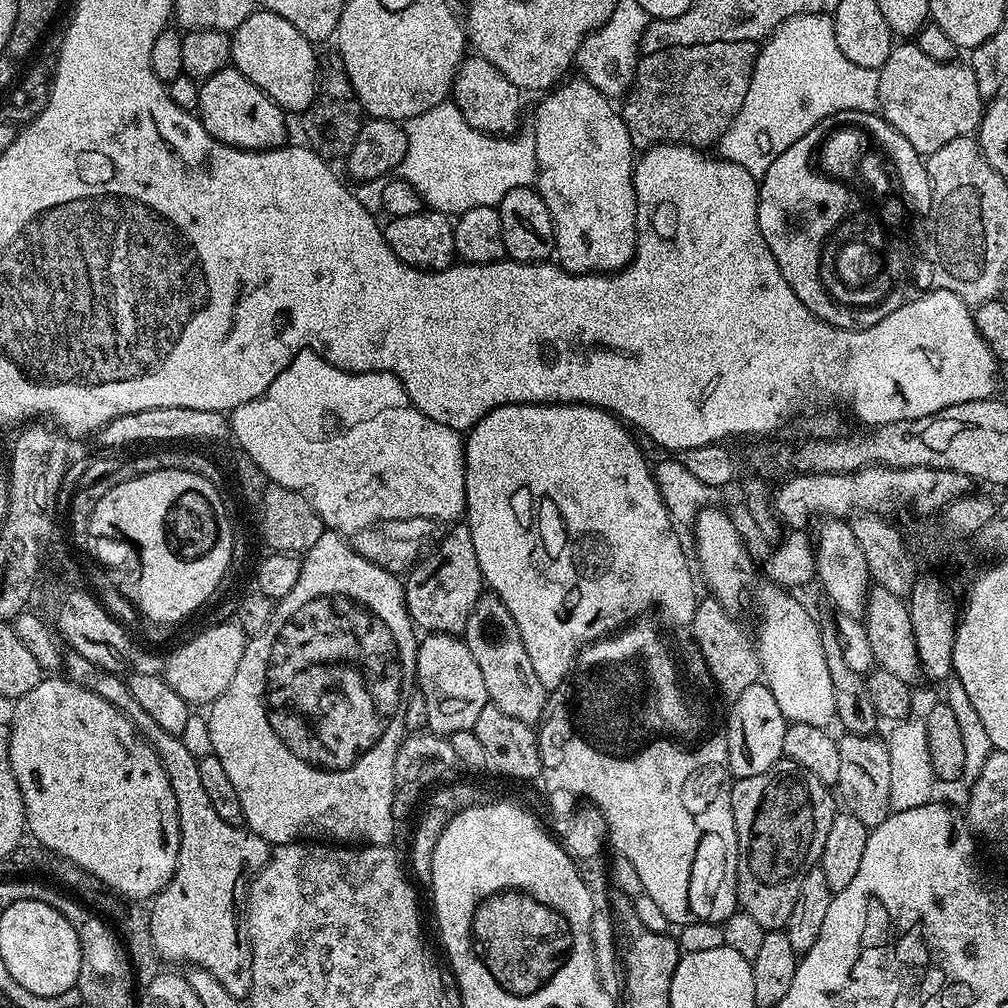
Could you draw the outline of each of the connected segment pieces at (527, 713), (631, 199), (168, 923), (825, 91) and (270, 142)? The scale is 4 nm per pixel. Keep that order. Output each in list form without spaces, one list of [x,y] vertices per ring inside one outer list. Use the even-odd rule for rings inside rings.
[[[485,591],[478,602],[474,602],[474,610],[470,610],[462,639],[470,654],[474,654],[478,670],[482,670],[490,703],[498,706],[502,714],[518,718],[518,722],[535,725],[545,715],[544,703],[545,706],[549,703],[550,696],[538,679],[538,674],[534,674],[530,654],[526,654],[526,646],[522,646],[522,634],[518,634],[518,622],[514,622],[514,614],[506,610],[506,602],[502,602],[495,592]]]
[[[575,78],[576,80],[565,79],[559,86],[551,89],[543,97],[544,100],[536,108],[536,128],[534,135],[536,137],[536,183],[540,196],[546,202],[550,210],[550,218],[554,222],[556,231],[556,250],[555,259],[561,268],[567,272],[577,274],[611,274],[619,272],[621,268],[632,263],[632,255],[636,252],[636,191],[632,185],[632,169],[634,167],[634,145],[630,134],[624,125],[623,115],[618,111],[611,99],[602,95],[598,89],[591,84],[589,80]]]
[[[69,651],[64,657],[63,675],[67,679],[72,680],[78,686],[82,686],[86,690],[90,690],[94,694],[98,694],[98,698],[106,698],[106,702],[110,702],[110,706],[114,706],[126,719],[133,724],[136,731],[139,732],[141,738],[146,741],[154,750],[154,754],[158,754],[158,758],[162,762],[162,766],[166,770],[166,778],[170,778],[170,790],[174,790],[174,798],[178,806],[178,822],[180,823],[180,845],[178,846],[178,862],[174,874],[170,878],[170,882],[163,888],[160,893],[151,901],[148,908],[148,917],[150,918],[150,935],[154,937],[154,950],[158,950],[161,961],[170,963],[172,966],[180,966],[176,964],[184,964],[183,966],[191,966],[193,968],[201,968],[210,974],[214,974],[214,978],[218,978],[218,982],[222,982],[222,986],[226,986],[226,990],[230,990],[230,994],[234,994],[234,998],[238,998],[241,1002],[247,1001],[248,995],[252,993],[252,983],[254,982],[254,974],[252,973],[252,947],[248,941],[248,889],[252,887],[252,879],[260,873],[270,855],[270,845],[264,841],[261,836],[254,834],[247,826],[239,824],[231,824],[230,822],[222,822],[222,818],[218,818],[218,810],[214,810],[214,802],[210,802],[210,798],[206,795],[206,789],[202,787],[202,774],[198,774],[199,759],[190,754],[190,750],[186,750],[186,742],[182,742],[180,736],[170,734],[160,725],[147,710],[142,710],[142,706],[138,706],[134,694],[130,694],[130,686],[127,679],[123,675],[115,672],[108,672],[105,668],[98,667],[94,662],[90,662],[86,658],[82,658],[82,654]]]
[[[822,12],[795,16],[781,24],[757,51],[746,102],[722,134],[718,156],[762,178],[770,170],[770,162],[794,146],[802,134],[814,130],[822,118],[839,112],[876,112],[877,108],[877,69],[854,66],[838,50],[833,17]]]
[[[227,66],[214,73],[199,85],[200,109],[198,115],[206,130],[218,142],[235,148],[244,148],[248,152],[262,152],[269,148],[278,148],[285,143],[288,136],[286,113],[250,78],[246,78],[237,68]]]

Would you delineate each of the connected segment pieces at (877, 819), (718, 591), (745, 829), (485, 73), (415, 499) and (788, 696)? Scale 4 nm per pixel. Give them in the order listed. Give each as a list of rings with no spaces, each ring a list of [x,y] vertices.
[[[844,734],[839,737],[838,782],[834,786],[843,811],[854,814],[854,818],[869,830],[877,828],[890,811],[890,754],[887,743],[876,739],[875,735]]]
[[[709,506],[696,516],[694,531],[696,531],[696,556],[694,552],[694,560],[698,565],[699,575],[702,577],[702,580],[702,575],[704,575],[705,582],[712,587],[711,595],[715,599],[725,606],[733,606],[732,604],[739,602],[740,596],[746,595],[751,590],[752,583],[756,580],[756,572],[758,576],[757,565],[756,568],[752,565],[752,556],[748,553],[748,548],[744,545],[744,540],[740,537],[740,532],[736,529],[735,522],[726,513],[719,512],[716,506]]]
[[[781,758],[766,774],[739,778],[733,783],[732,809],[738,842],[739,911],[750,914],[766,930],[783,929],[794,911],[794,898],[798,898],[802,878],[819,865],[830,822],[834,822],[838,811],[837,797],[814,774],[790,759]]]
[[[472,54],[460,63],[456,71],[450,100],[458,106],[458,110],[462,110],[462,118],[474,130],[489,134],[512,134],[517,131],[516,123],[520,120],[520,96],[521,89],[515,88],[502,70]]]
[[[304,348],[298,354],[294,354],[290,366],[286,366],[286,370],[282,370],[282,374],[278,374],[274,382],[270,382],[270,386],[261,396],[232,409],[230,436],[233,441],[236,439],[240,443],[239,451],[249,455],[271,483],[286,486],[297,492],[312,507],[313,513],[325,529],[338,533],[359,556],[365,556],[379,568],[385,568],[393,574],[407,573],[408,569],[421,559],[420,547],[428,543],[431,545],[445,529],[457,523],[466,512],[464,440],[461,433],[455,432],[450,426],[442,426],[442,422],[434,422],[434,418],[426,418],[426,414],[422,414],[422,410],[414,406],[402,382],[393,372],[347,372],[333,366],[314,349]]]
[[[771,582],[764,584],[756,594],[760,629],[754,632],[763,683],[774,694],[785,720],[828,728],[836,714],[834,685],[830,683],[830,670],[826,670],[826,654],[822,654],[817,617],[812,617],[807,606],[799,604],[791,591]]]

